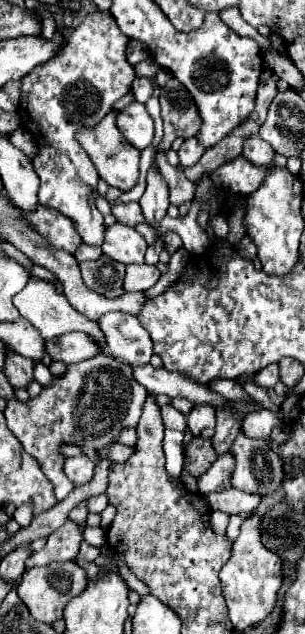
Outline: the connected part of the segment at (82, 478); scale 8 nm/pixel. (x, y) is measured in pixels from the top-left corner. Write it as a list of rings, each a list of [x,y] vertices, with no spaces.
[[[79,456],[79,458],[67,458],[65,462],[65,474],[67,478],[75,484],[75,488],[89,484],[89,480],[93,480],[93,462],[87,456]]]

